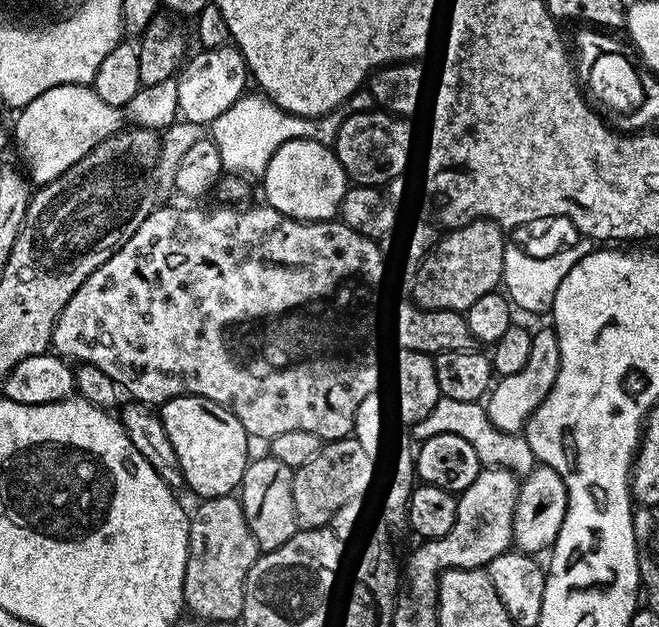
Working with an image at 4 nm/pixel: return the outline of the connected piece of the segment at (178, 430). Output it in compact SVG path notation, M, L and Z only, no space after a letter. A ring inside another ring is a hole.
M174 396L159 405L158 415L160 425L164 427L164 434L170 447L172 447L175 467L178 472L184 475L184 480L188 483L189 490L197 492L197 497L200 498L227 493L229 491L228 483L231 480L233 483L234 480L232 467L236 464L236 432L238 433L238 425L228 415L226 409L201 396Z

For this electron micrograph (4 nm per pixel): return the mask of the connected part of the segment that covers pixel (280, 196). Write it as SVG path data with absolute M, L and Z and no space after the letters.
M311 137L288 139L268 154L262 166L262 192L267 207L296 220L323 220L331 217L332 206L329 206L326 196L328 152L321 141L315 140Z

